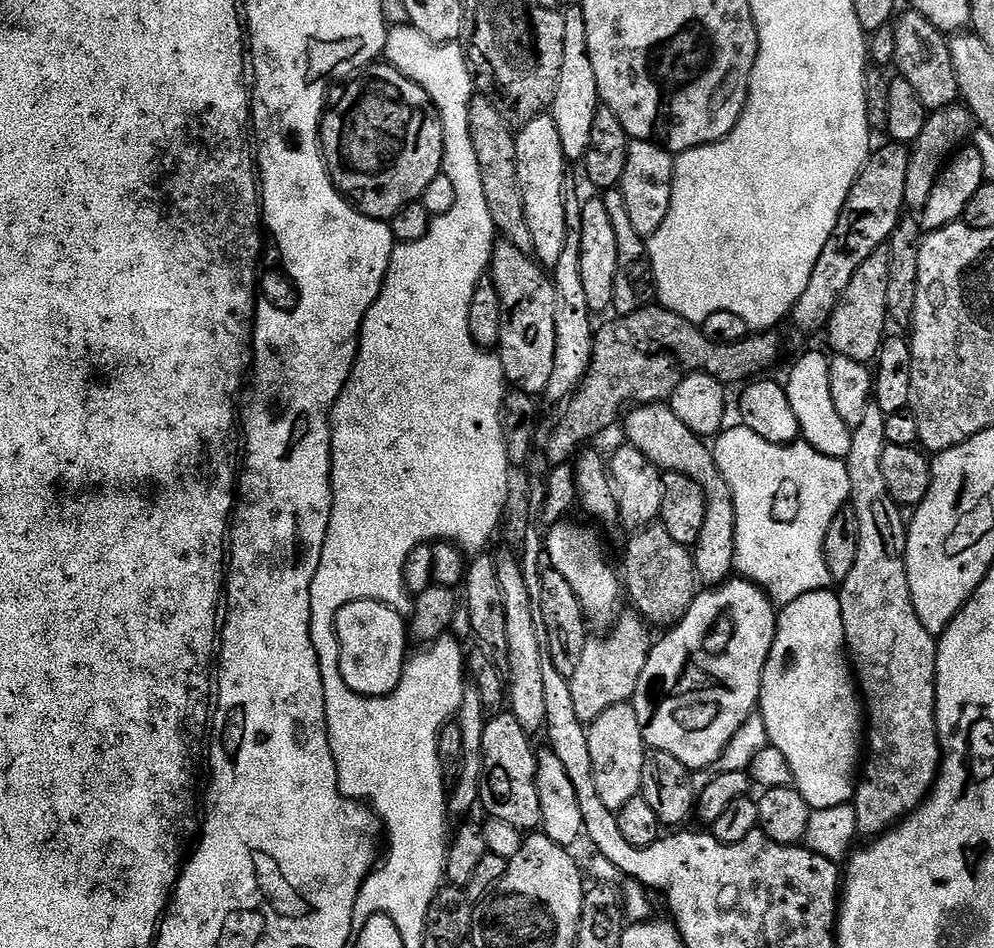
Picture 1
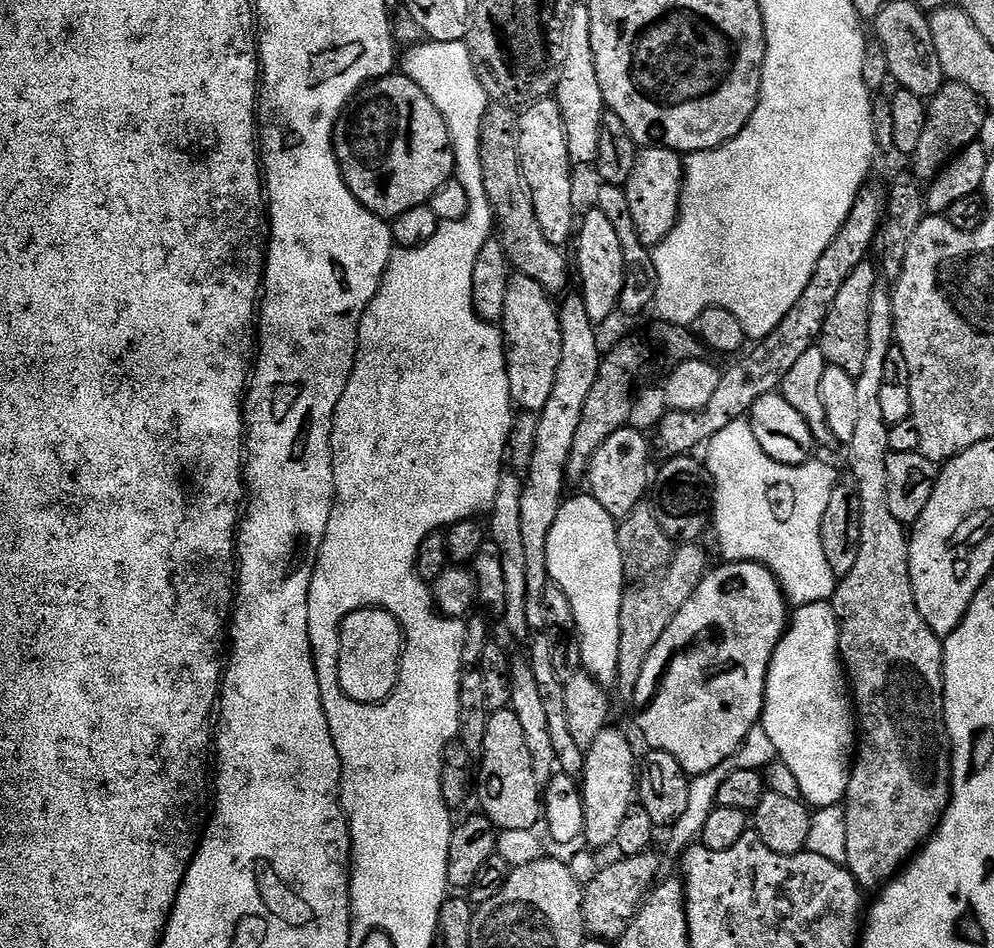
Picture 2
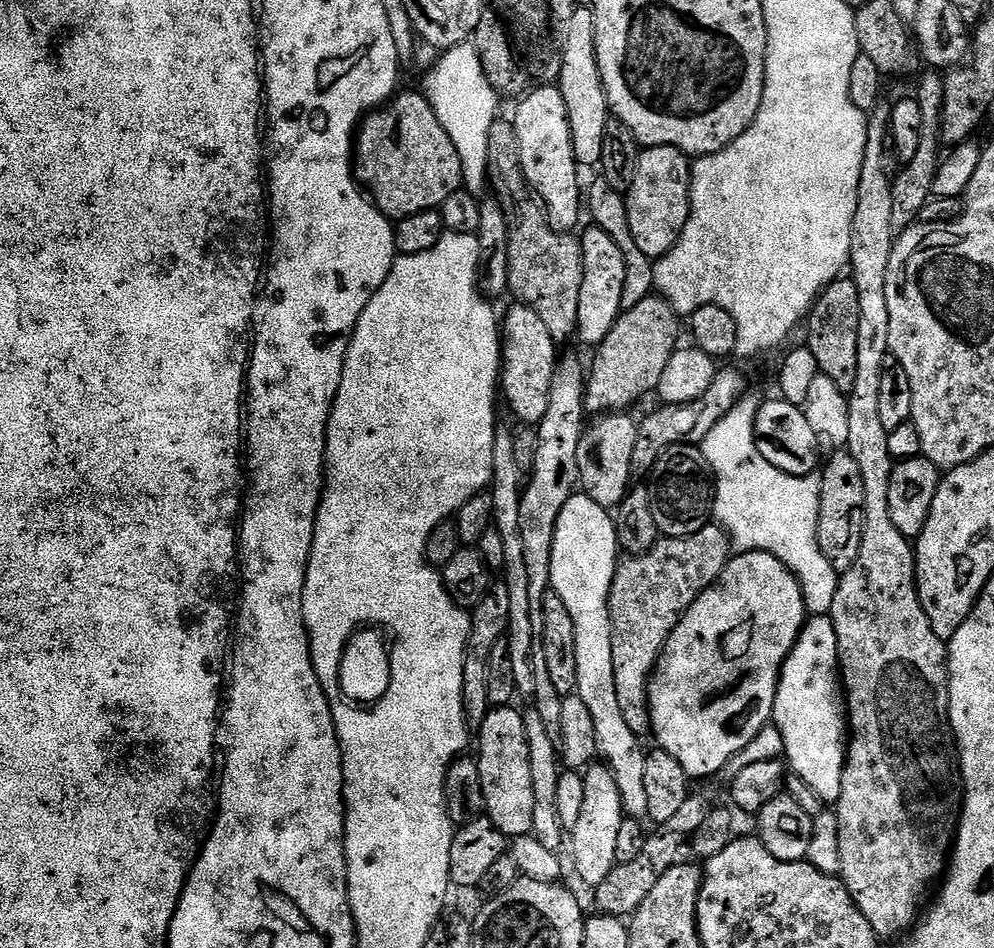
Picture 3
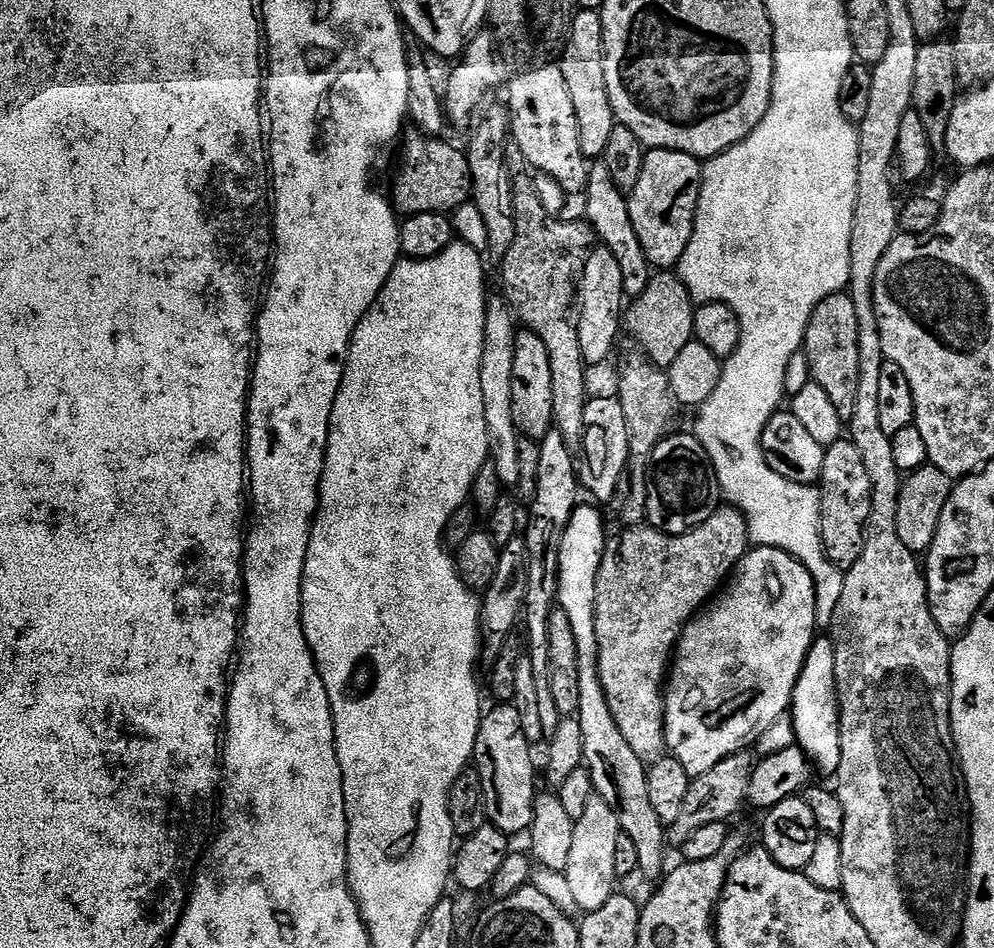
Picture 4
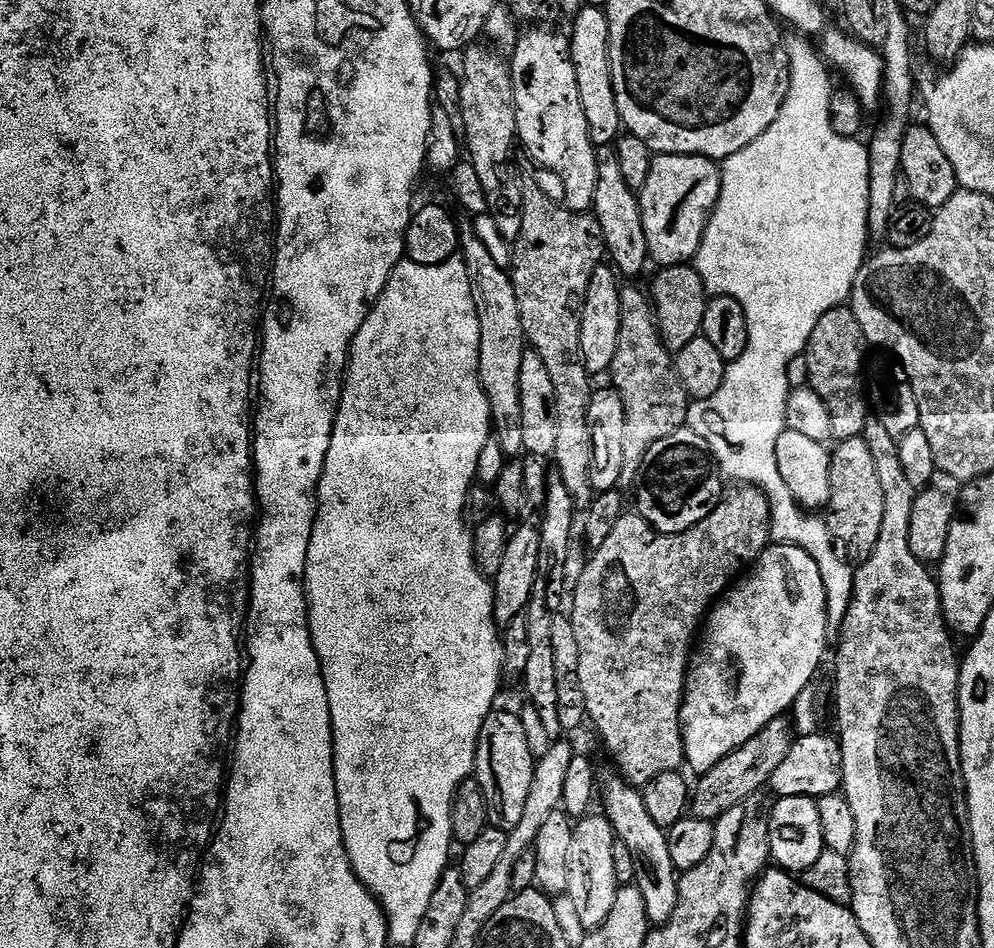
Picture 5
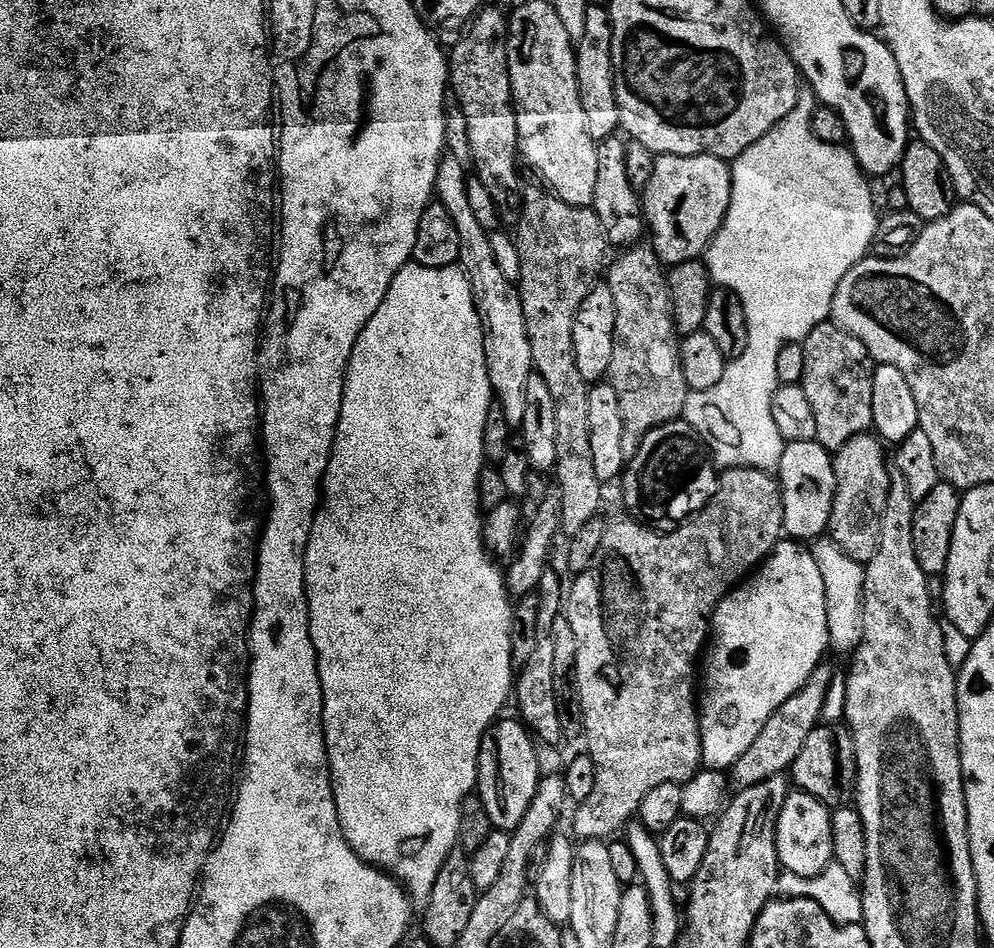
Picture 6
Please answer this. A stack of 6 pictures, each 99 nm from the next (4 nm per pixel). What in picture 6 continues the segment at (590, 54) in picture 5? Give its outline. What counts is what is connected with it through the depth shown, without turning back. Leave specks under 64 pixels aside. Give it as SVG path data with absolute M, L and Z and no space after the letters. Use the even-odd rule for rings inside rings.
M589 7L586 14L586 34L575 45L576 73L582 98L582 110L586 110L586 122L590 126L590 134L598 142L613 139L621 131L620 107L614 82L613 46L611 11L607 7Z

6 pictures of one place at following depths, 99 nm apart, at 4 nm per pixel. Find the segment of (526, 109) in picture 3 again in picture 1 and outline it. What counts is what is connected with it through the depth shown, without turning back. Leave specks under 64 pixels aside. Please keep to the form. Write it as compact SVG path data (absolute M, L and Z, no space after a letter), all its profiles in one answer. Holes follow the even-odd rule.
M541 114L535 116L530 122L526 122L515 133L516 138L516 161L518 162L518 182L520 183L520 193L524 203L524 217L526 226L530 226L530 242L535 259L544 266L555 266L558 258L562 258L562 246L566 246L566 206L564 205L564 151L562 141L558 138L558 126L554 126L554 118L551 114Z

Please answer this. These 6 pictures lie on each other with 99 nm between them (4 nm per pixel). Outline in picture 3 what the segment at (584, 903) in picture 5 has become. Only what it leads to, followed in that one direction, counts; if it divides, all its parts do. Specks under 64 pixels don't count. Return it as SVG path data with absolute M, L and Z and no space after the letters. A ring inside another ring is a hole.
M596 762L583 773L584 793L582 794L582 810L578 814L578 822L570 830L570 844L572 840L572 864L576 867L576 872L580 875L580 880L589 886L595 886L610 874L610 870L615 868L616 855L614 850L618 839L618 830L622 827L622 822L626 819L624 807L622 806L622 794L618 794L618 782L614 782L614 774L603 763Z

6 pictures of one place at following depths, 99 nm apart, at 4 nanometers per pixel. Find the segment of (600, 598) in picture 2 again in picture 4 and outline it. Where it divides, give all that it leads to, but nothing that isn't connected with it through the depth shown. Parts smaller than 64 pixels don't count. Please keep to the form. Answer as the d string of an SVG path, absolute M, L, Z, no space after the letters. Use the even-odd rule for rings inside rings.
M581 503L577 506L570 518L570 522L566 526L566 532L562 534L562 546L558 554L558 590L556 591L556 599L558 607L566 610L566 614L570 618L570 626L574 630L574 638L578 642L578 679L580 679L580 700L578 702L580 711L578 719L582 726L582 738L584 739L583 767L588 769L588 778L595 795L599 799L605 800L610 806L610 810L614 810L621 833L628 836L630 842L634 842L635 849L639 850L640 836L644 836L644 832L648 832L648 808L654 808L654 805L650 803L650 793L646 790L648 769L634 754L634 750L627 744L626 738L622 738L622 730L618 730L618 722L614 722L614 714L610 714L610 706L606 702L606 694L602 690L602 682L596 669L598 638L594 630L594 590L598 582L598 566L602 566L606 539L604 540L604 520L600 517L599 510L591 508L591 506L596 507L591 503L588 504Z

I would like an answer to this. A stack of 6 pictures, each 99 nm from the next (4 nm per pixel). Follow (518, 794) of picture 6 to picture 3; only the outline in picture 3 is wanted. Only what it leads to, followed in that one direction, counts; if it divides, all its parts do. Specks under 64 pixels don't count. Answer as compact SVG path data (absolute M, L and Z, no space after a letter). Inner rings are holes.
M496 706L486 714L478 730L482 774L482 794L486 815L509 838L527 836L534 822L534 782L530 778L530 750L526 738L524 712L516 706Z

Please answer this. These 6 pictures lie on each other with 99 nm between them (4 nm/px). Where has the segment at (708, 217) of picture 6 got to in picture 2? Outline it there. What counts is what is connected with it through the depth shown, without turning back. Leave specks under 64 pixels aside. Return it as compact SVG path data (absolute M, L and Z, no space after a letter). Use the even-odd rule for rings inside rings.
M644 146L637 151L634 171L623 185L634 217L634 230L648 249L659 244L674 230L680 217L680 197L684 195L684 160L681 153L659 146Z

